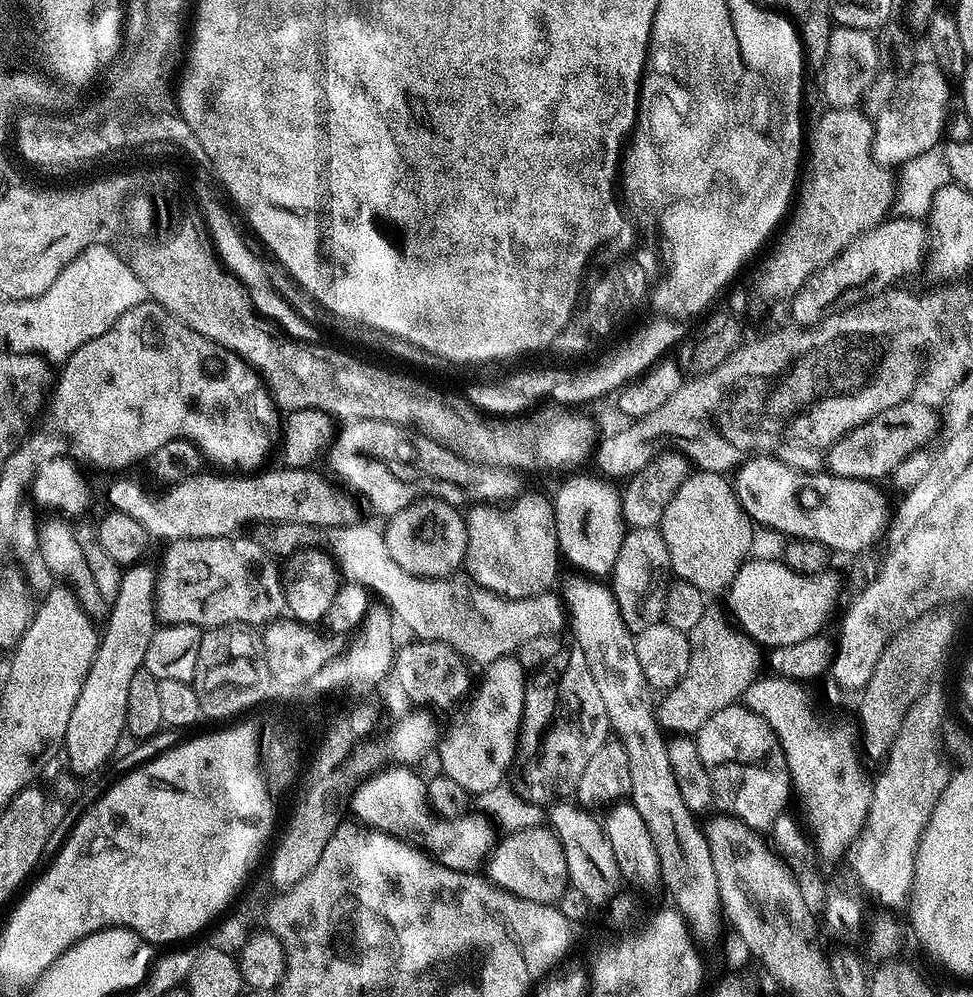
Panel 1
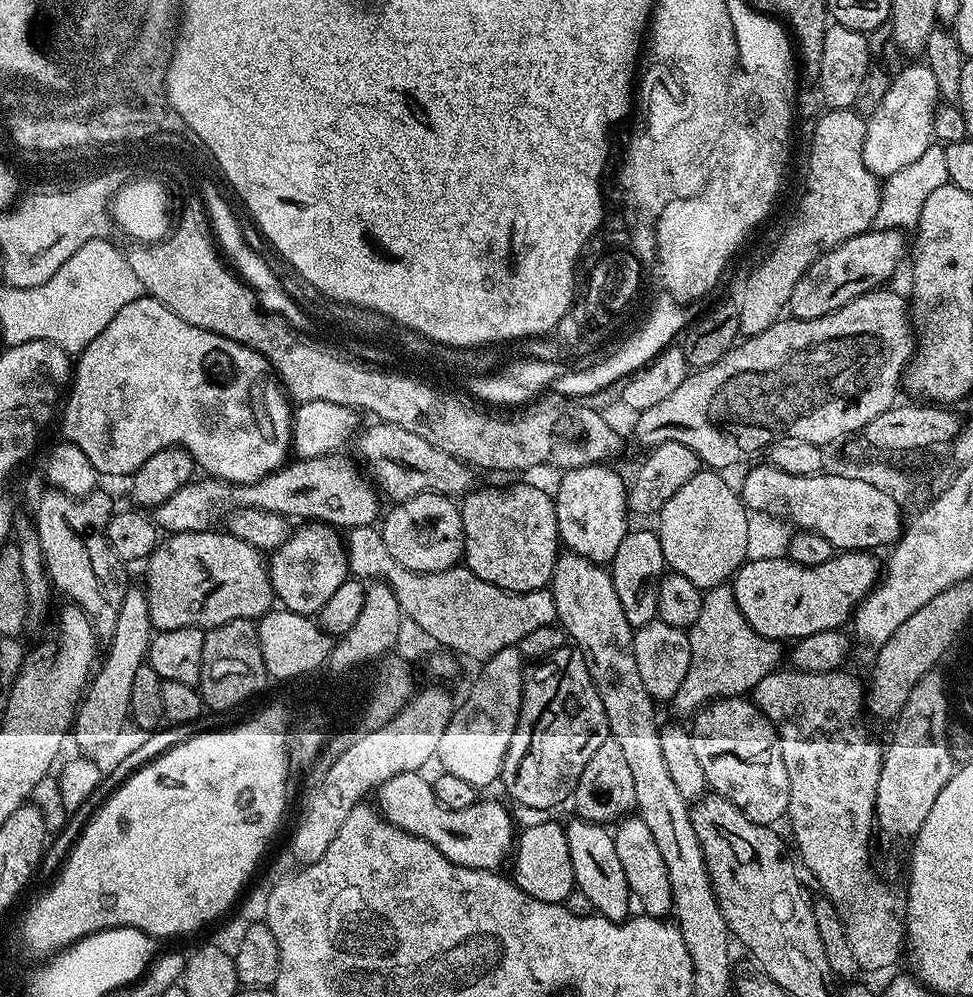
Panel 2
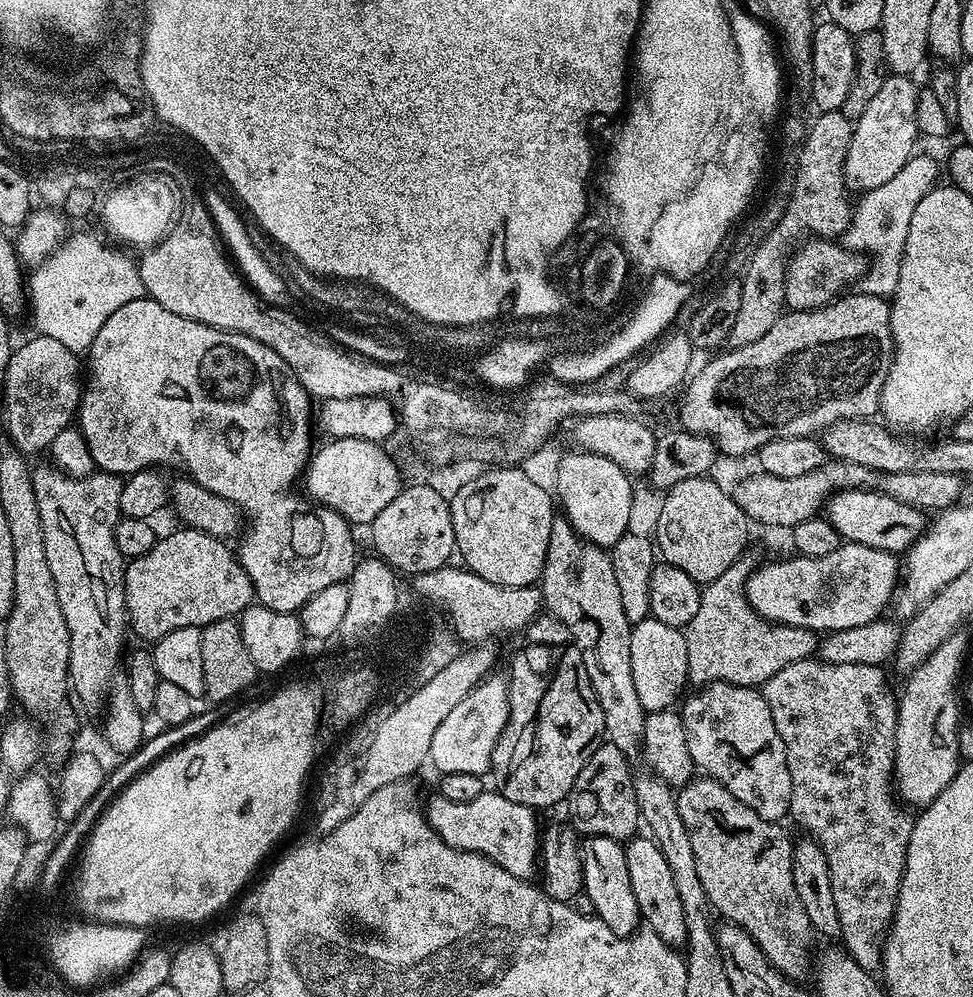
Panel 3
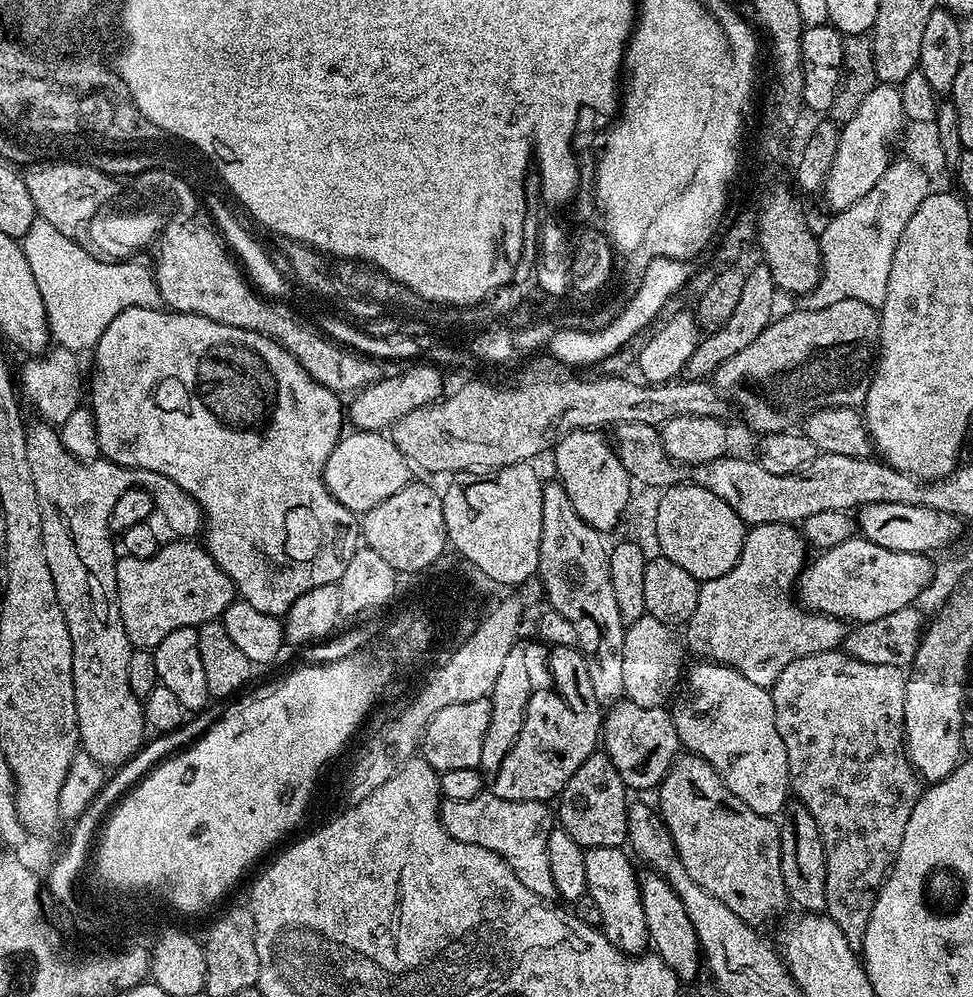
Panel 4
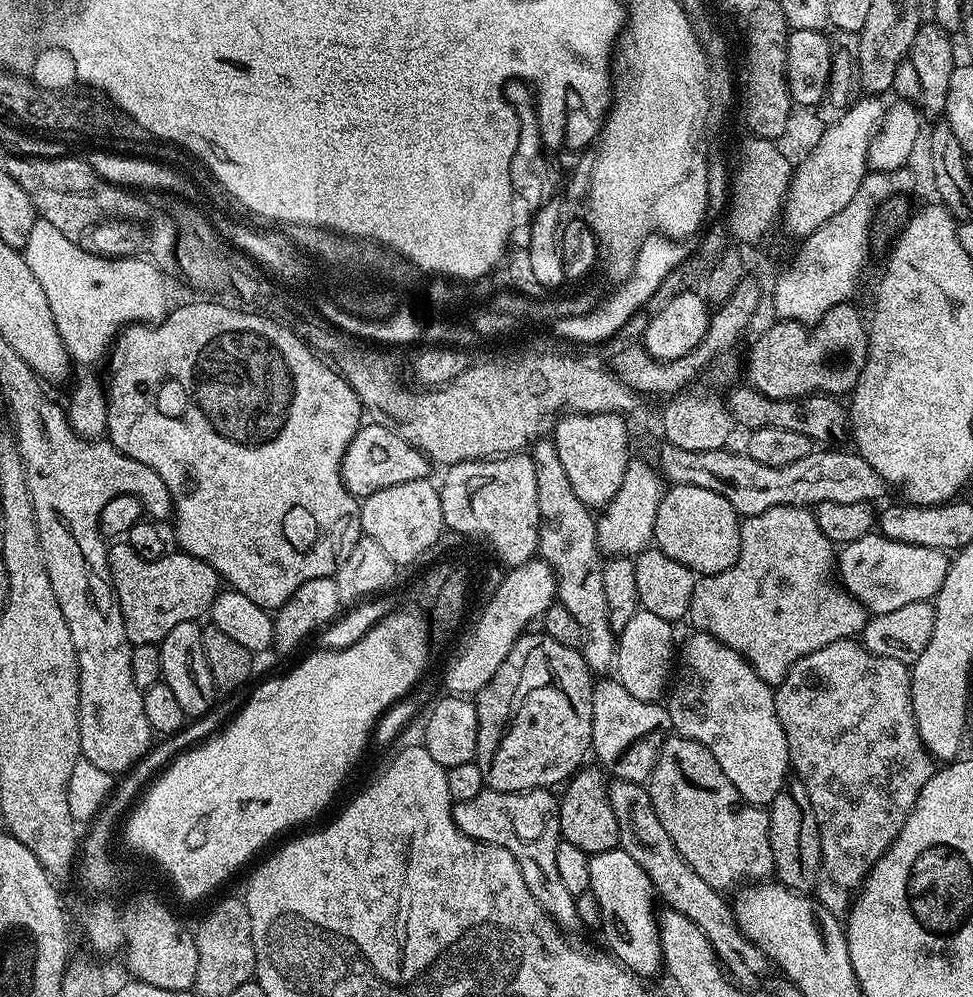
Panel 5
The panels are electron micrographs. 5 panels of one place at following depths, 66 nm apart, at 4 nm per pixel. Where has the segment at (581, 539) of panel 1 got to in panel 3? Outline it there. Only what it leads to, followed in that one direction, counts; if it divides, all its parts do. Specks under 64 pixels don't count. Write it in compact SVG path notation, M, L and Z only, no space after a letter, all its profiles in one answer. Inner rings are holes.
M571 450L556 464L556 492L558 504L562 509L563 515L572 524L572 528L583 538L589 540L590 543L596 544L598 547L608 550L612 545L618 542L618 538L622 538L625 532L629 531L632 520L632 484L627 472L622 471L618 466L614 466L614 462L610 462L610 458L605 456L595 456L593 452L581 452L579 450Z

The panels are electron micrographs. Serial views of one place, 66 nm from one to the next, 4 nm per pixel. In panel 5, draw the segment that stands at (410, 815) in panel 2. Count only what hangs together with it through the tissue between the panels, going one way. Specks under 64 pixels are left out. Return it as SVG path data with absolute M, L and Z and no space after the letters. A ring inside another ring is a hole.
M535 788L534 790L526 790L525 792L493 792L485 790L482 794L478 794L478 798L470 798L463 802L457 803L454 808L456 824L466 835L472 840L481 840L487 844L497 844L506 850L510 850L510 854L514 854L514 858L518 862L518 866L522 870L522 878L526 882L526 886L530 890L530 894L534 894L534 898L544 907L546 914L551 920L556 921L561 929L577 927L580 924L578 910L576 909L576 897L566 890L566 886L562 884L562 878L558 874L558 862L555 861L556 848L562 841L560 835L560 805L557 797L547 788Z

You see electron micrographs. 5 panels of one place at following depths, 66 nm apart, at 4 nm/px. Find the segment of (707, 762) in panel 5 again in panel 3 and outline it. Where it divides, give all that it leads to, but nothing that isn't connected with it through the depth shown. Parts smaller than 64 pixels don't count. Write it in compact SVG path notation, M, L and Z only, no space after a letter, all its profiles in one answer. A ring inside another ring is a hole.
M697 775L681 785L675 797L678 818L682 818L694 850L694 870L698 870L698 882L706 890L709 905L715 911L717 908L727 923L746 930L768 961L789 980L809 979L814 968L814 956L808 953L814 929L798 899L798 890L794 890L794 840L788 837L785 825L758 818L750 806L738 802L711 776Z

